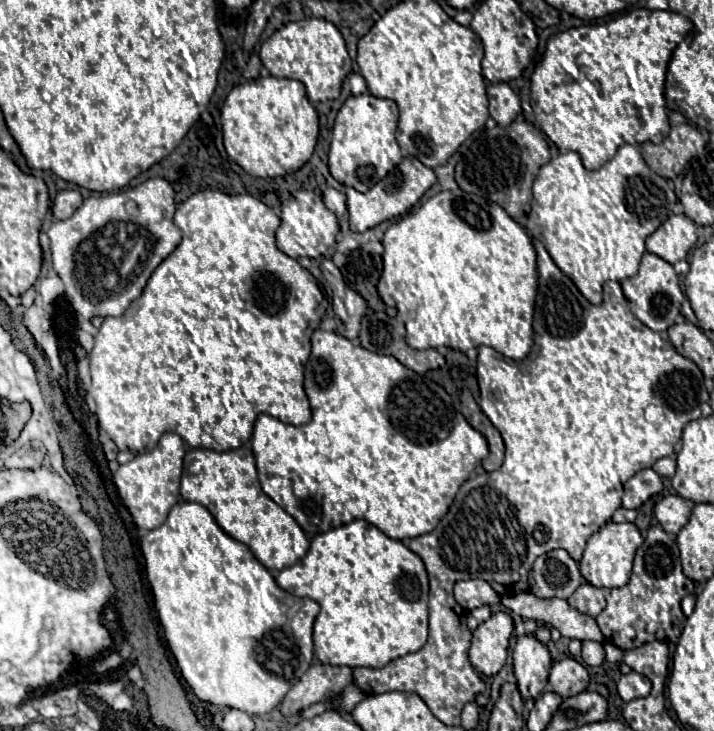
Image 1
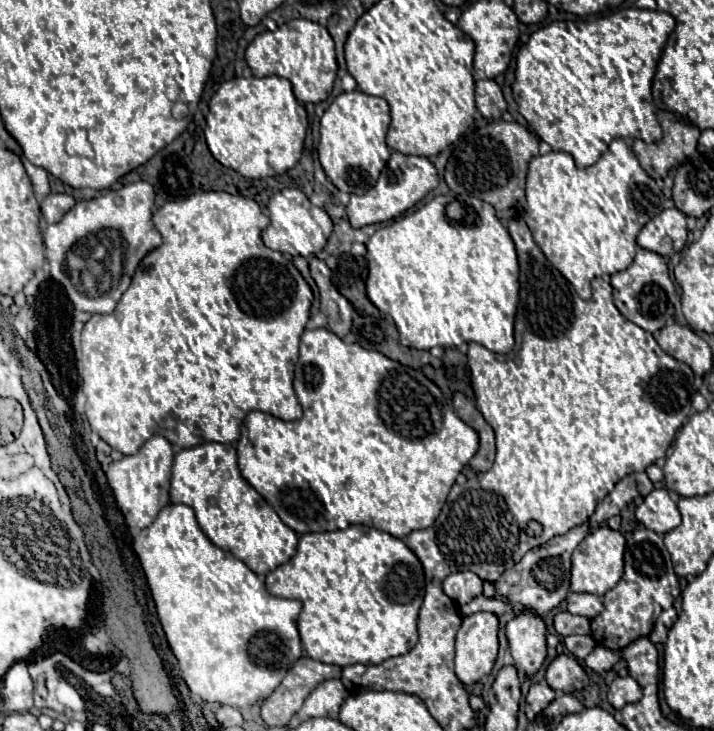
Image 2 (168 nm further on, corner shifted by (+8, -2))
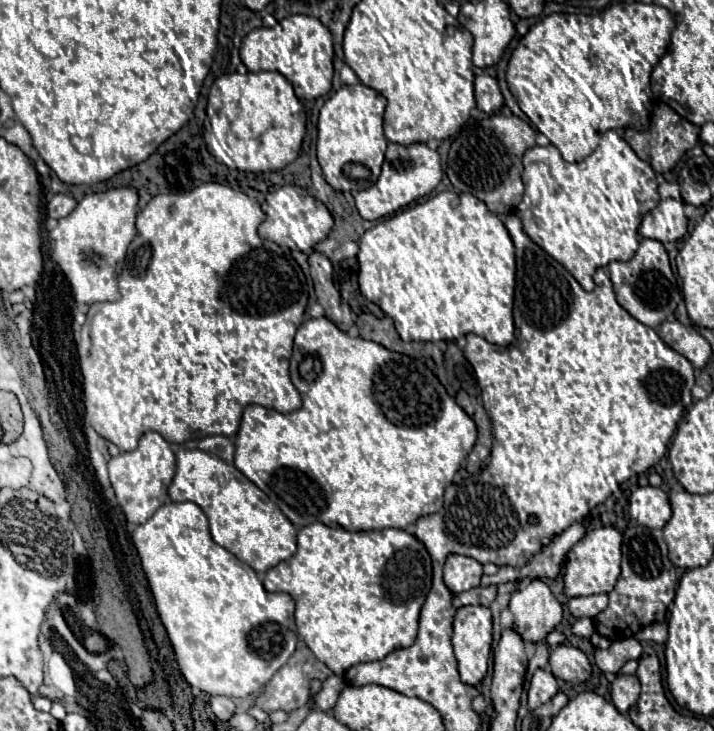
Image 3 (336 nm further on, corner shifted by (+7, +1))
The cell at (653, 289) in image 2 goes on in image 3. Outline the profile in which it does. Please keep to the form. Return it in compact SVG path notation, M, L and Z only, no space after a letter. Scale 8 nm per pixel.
M641 239L639 249L633 259L621 263L621 261L611 261L609 263L609 273L613 279L613 289L617 295L617 301L625 311L629 311L637 321L645 323L647 327L657 327L667 319L669 313L673 313L681 301L679 289L677 289L677 279L671 271L669 257L665 247L655 241L655 239Z

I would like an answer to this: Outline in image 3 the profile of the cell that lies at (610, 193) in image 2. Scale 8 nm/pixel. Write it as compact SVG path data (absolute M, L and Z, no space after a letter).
M615 129L603 133L597 149L579 163L567 163L553 145L535 145L525 151L523 167L525 193L517 205L523 231L555 261L559 261L585 291L593 291L593 273L597 267L605 267L611 261L629 261L635 255L639 247L639 223L643 215L659 203L659 193L655 171L649 167L649 163L635 155L629 143Z

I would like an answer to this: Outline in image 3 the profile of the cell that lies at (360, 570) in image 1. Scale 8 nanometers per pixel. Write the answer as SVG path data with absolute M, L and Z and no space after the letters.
M311 523L297 533L295 555L269 569L263 585L267 591L283 591L293 597L297 633L313 655L341 677L351 665L381 661L391 651L415 641L419 611L431 589L431 557L425 545L403 529L351 533L341 527Z

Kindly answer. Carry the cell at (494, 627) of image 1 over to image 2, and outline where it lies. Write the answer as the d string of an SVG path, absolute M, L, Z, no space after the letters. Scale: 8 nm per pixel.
M490 612L472 614L462 620L462 626L456 634L456 676L464 684L474 684L482 676L488 676L498 654L498 618Z

